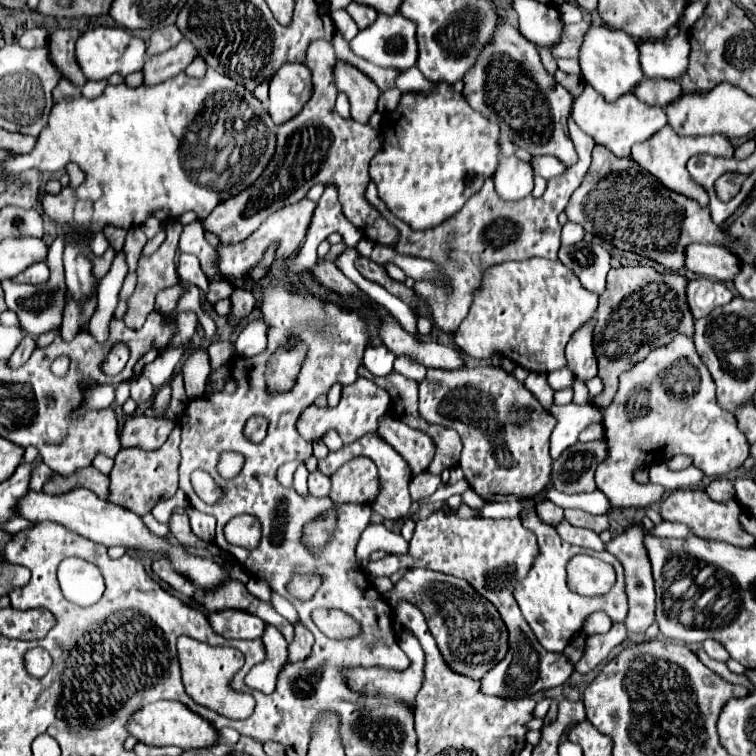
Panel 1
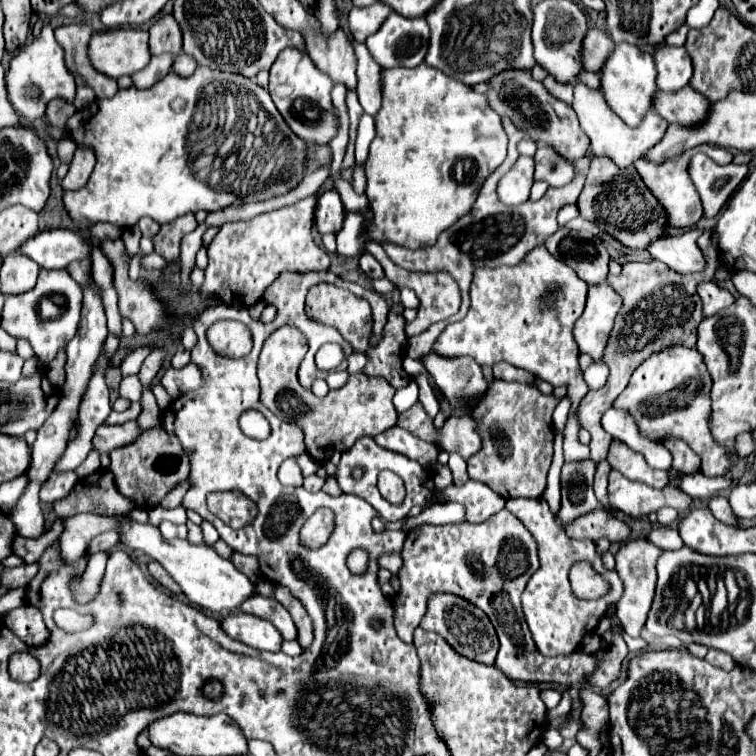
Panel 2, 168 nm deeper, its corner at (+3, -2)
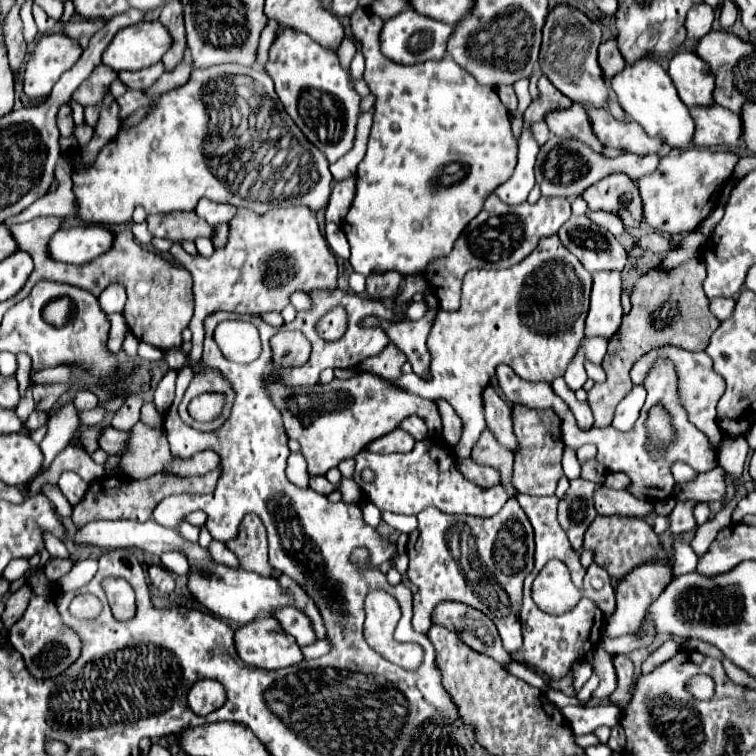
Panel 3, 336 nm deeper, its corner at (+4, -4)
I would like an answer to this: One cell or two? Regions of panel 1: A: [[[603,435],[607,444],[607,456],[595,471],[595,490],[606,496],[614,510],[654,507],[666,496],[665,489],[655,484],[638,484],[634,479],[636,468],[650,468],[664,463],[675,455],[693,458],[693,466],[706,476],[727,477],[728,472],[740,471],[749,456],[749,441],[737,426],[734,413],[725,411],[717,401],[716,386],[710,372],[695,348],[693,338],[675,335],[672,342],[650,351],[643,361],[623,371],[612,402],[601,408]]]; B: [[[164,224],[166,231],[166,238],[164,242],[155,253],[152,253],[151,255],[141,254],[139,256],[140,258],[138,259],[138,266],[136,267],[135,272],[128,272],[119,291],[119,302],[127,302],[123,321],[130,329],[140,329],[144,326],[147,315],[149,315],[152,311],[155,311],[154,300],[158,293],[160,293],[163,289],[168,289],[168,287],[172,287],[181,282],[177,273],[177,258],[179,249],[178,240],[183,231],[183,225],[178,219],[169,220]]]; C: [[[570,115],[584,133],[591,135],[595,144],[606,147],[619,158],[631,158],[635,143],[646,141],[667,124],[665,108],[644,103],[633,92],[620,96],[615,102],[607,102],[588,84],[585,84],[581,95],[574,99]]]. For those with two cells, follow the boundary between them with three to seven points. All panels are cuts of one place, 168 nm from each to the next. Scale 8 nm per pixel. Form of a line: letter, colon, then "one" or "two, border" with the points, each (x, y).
A: one
B: two, border (135, 271), (135, 287), (127, 301)
C: one

